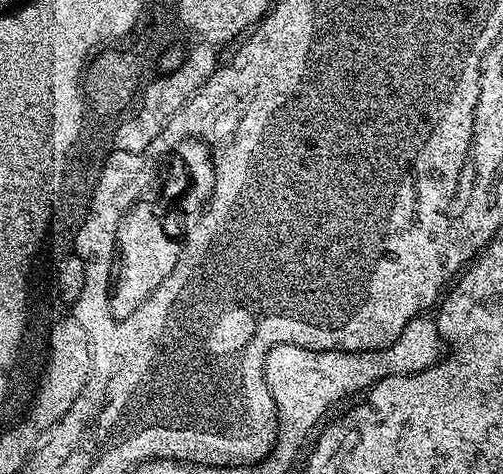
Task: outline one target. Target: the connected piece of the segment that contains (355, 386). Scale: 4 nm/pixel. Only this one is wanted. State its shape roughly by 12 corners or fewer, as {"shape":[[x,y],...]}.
{"shape":[[269,350],[280,433],[293,446],[325,406],[361,406],[349,352]]}

